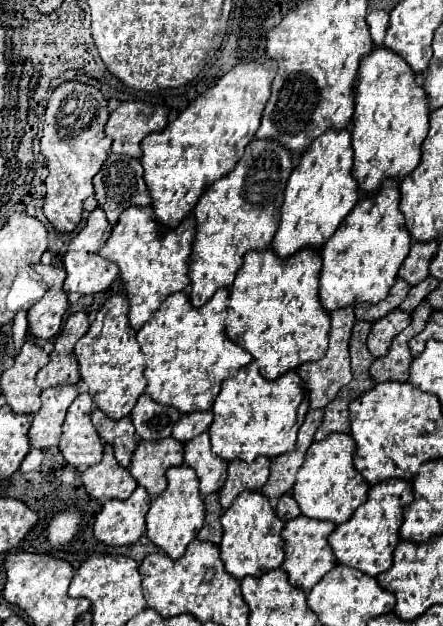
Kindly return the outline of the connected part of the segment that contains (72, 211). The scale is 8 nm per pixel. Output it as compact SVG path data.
M65 82L59 88L55 88L55 92L51 94L51 100L45 112L43 138L41 138L41 154L47 158L47 168L49 168L49 178L45 180L47 194L45 194L43 212L57 232L73 232L81 222L83 202L93 194L91 180L101 170L103 162L111 152L111 138L107 138L103 132L107 118L109 118L107 100L95 86L87 86L81 82Z

